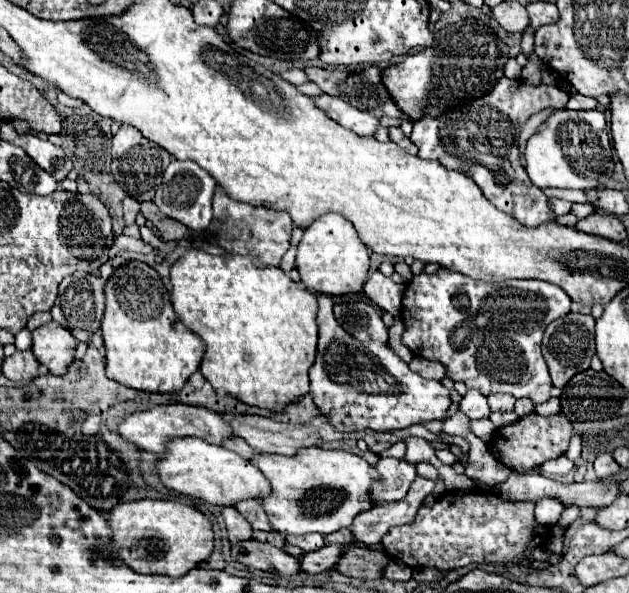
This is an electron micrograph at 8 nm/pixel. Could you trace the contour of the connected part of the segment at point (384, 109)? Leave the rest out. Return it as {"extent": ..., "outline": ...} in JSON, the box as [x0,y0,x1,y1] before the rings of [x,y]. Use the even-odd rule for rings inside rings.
{"extent":[304,66,406,118],"outline":[[[370,66],[370,68],[364,68],[364,70],[358,70],[358,72],[348,72],[348,70],[326,70],[326,68],[304,68],[306,76],[310,82],[314,82],[322,92],[330,94],[330,96],[338,96],[342,98],[344,102],[348,102],[350,106],[358,108],[358,110],[364,110],[368,114],[374,114],[376,118],[380,116],[400,116],[400,118],[406,118],[398,108],[396,104],[392,102],[388,90],[384,88],[382,84],[382,78],[380,78],[380,68],[376,66]]]}

